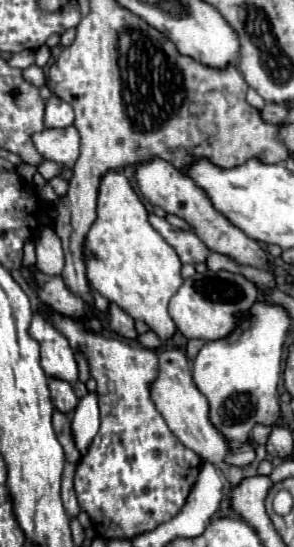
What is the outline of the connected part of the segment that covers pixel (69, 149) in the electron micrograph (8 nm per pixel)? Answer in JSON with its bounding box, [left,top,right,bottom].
[33,127,79,169]

